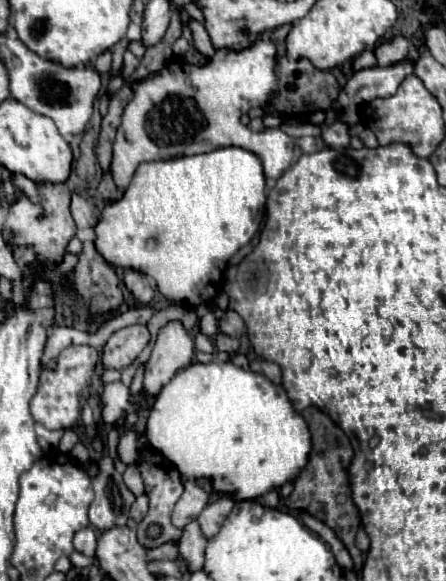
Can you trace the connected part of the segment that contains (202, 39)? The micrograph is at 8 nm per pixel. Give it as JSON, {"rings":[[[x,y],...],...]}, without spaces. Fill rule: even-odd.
{"rings":[[[190,21],[190,29],[192,29],[192,35],[194,35],[194,45],[196,49],[206,55],[206,57],[212,57],[214,55],[214,47],[210,43],[210,35],[206,33],[204,25],[200,25],[198,21]]]}

